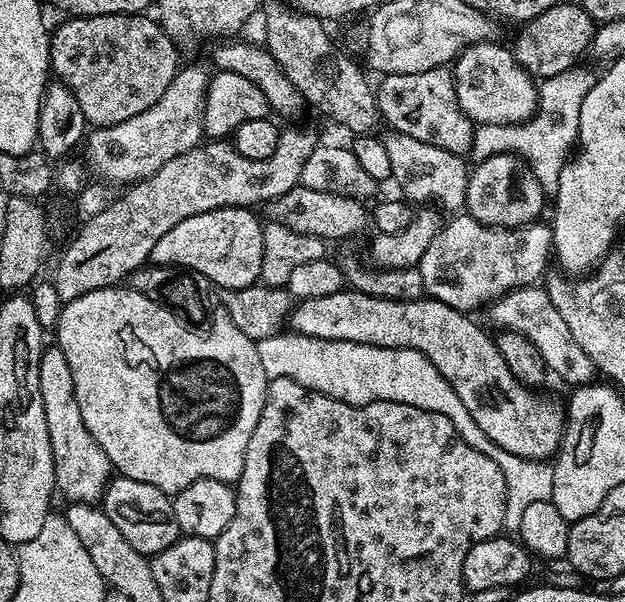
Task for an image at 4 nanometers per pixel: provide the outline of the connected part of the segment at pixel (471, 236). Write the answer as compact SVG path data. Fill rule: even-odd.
M465 212L451 218L454 219L443 225L436 240L428 244L428 252L424 252L416 267L424 276L426 294L437 302L474 312L477 306L485 307L509 290L535 285L547 273L546 261L552 258L554 232L547 223L545 226L545 221L526 226L485 226Z

